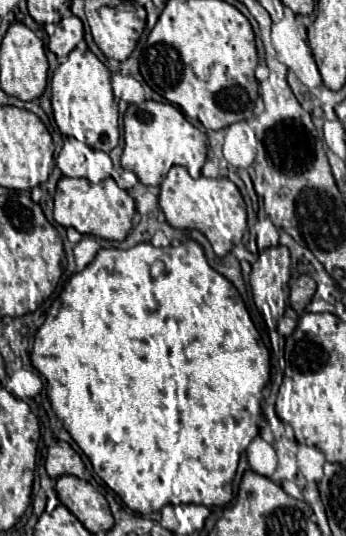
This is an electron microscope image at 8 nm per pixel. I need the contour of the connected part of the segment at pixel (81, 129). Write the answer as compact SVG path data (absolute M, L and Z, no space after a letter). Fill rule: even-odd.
M74 48L54 70L51 80L53 117L64 139L76 138L94 150L110 152L120 142L118 104L112 96L108 68L90 52Z

